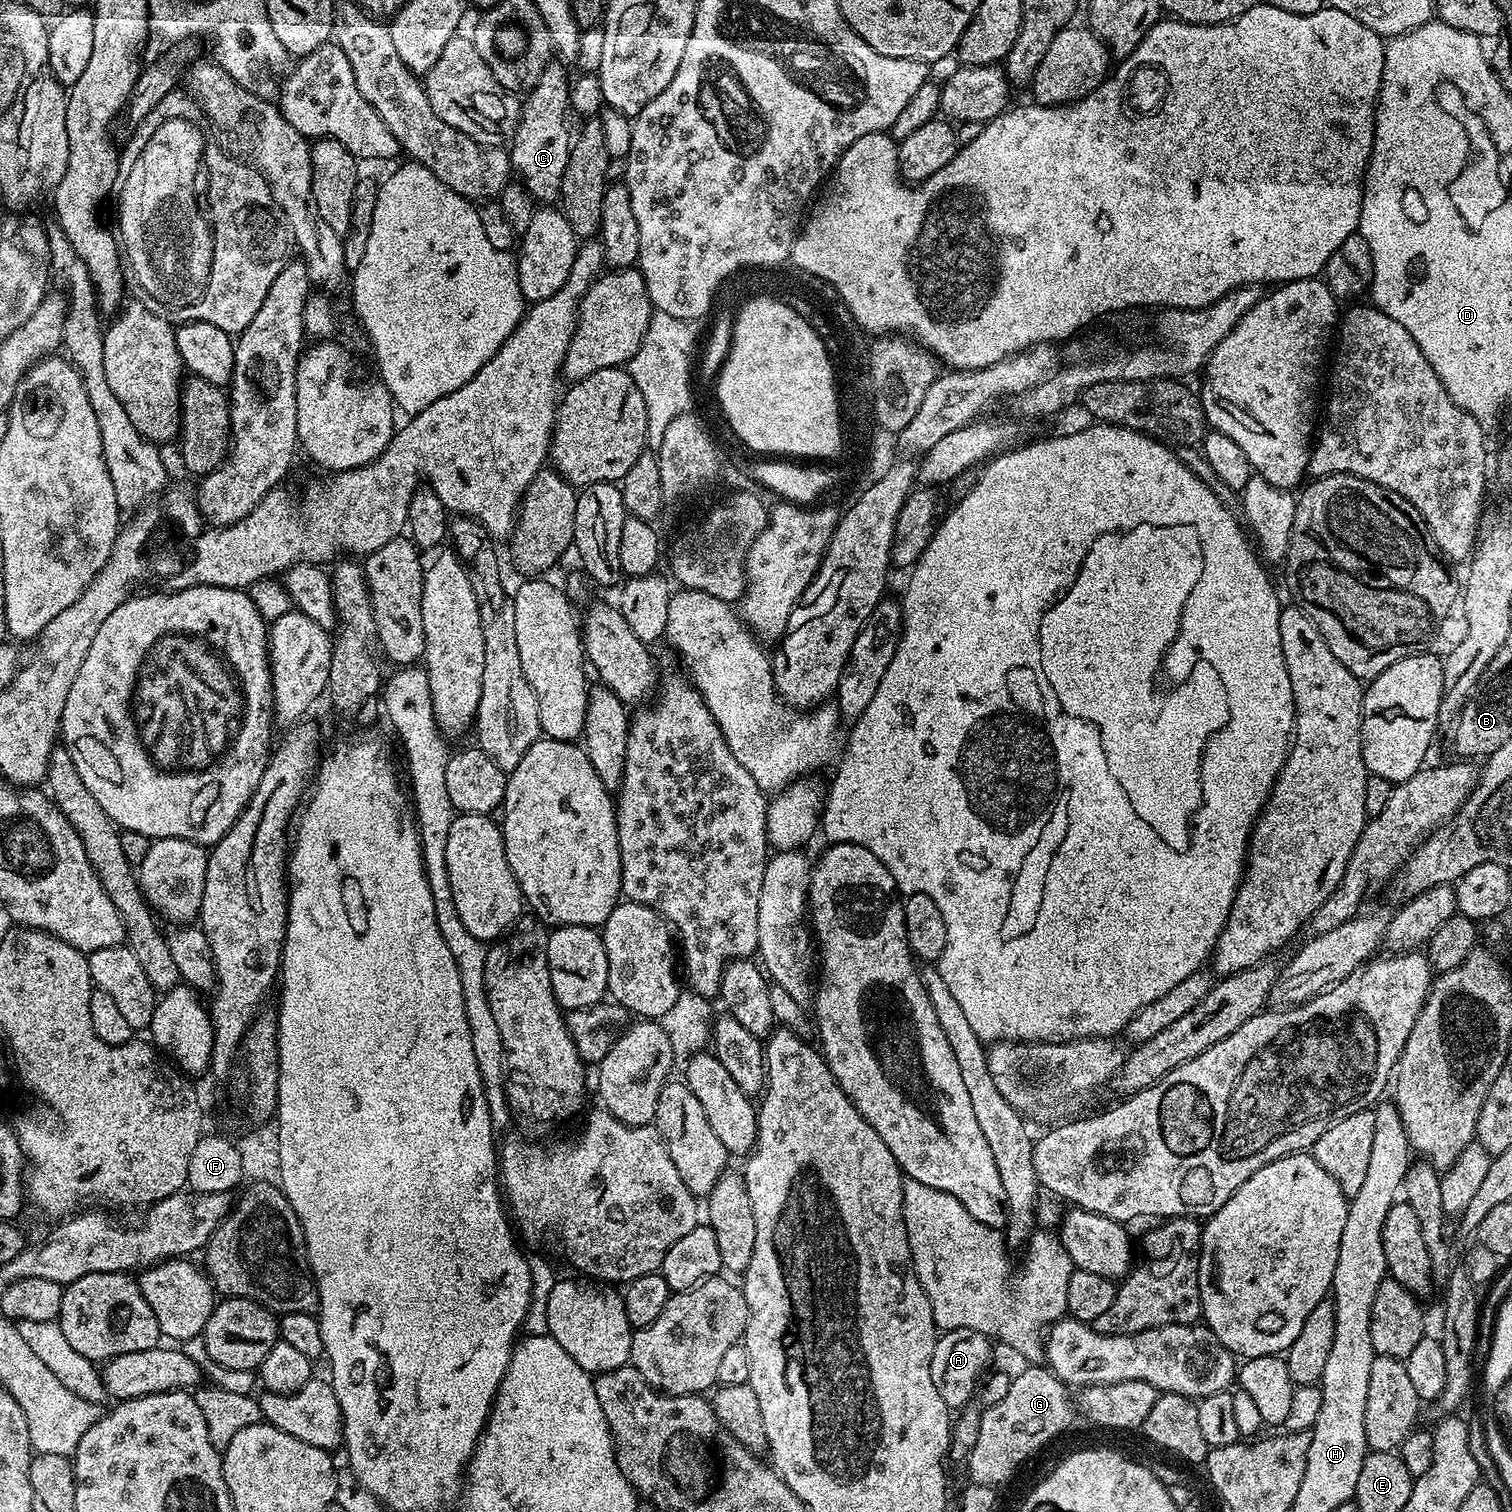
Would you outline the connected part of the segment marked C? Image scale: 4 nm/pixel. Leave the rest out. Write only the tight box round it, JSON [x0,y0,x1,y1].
[510,62,573,202]

